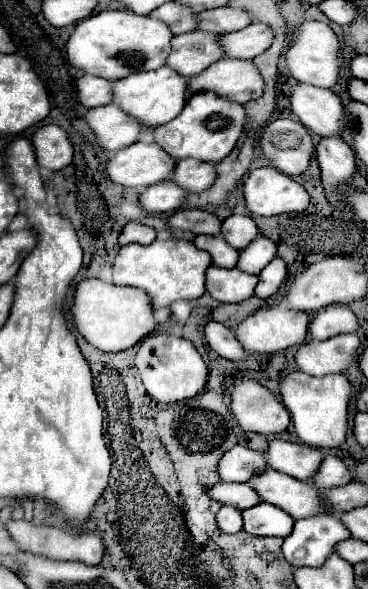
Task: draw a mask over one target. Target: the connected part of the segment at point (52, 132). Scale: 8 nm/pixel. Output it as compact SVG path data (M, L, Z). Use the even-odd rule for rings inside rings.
M44 125L32 135L32 143L36 149L36 159L40 167L50 171L60 171L72 163L72 143L68 133L58 125Z

